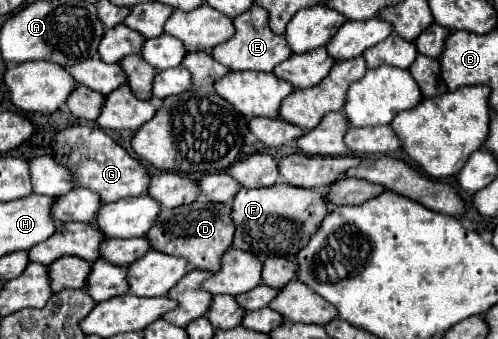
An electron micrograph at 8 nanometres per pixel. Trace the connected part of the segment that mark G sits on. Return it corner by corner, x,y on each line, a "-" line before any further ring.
65,127
51,139
53,159
65,165
73,173
75,187
87,187
101,197
101,203
115,203
125,197
139,197
147,193
149,175
137,159
133,159
123,147
119,147
103,129
97,127

